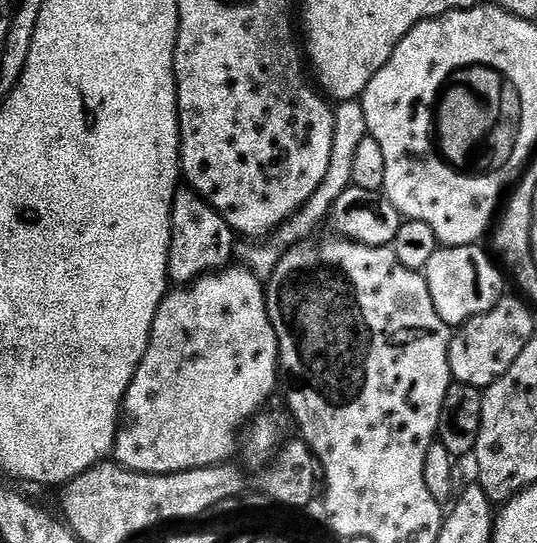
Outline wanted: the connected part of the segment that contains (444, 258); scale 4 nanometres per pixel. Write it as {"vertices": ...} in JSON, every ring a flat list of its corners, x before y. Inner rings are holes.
{"vertices":[[481,245,442,246,428,260,424,271,426,287,439,318,447,327,461,327,472,318,487,314,500,301,498,274,494,262,482,251]]}

